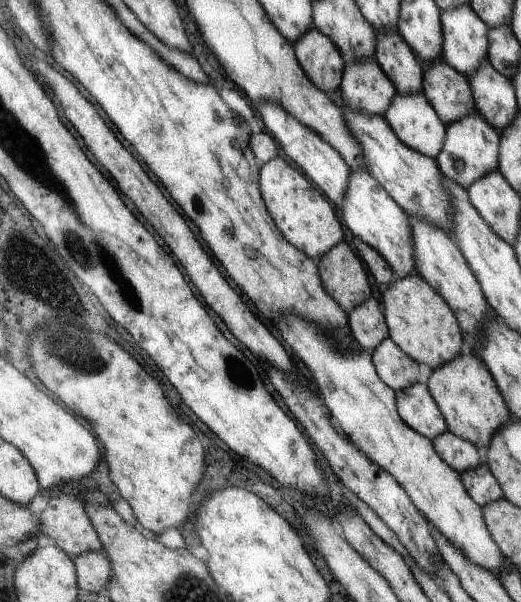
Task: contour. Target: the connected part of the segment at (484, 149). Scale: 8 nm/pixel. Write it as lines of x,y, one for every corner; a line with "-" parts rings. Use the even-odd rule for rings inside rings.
477,110
462,120
447,125
447,141
435,159
442,175
465,189
487,174
498,170
502,136

